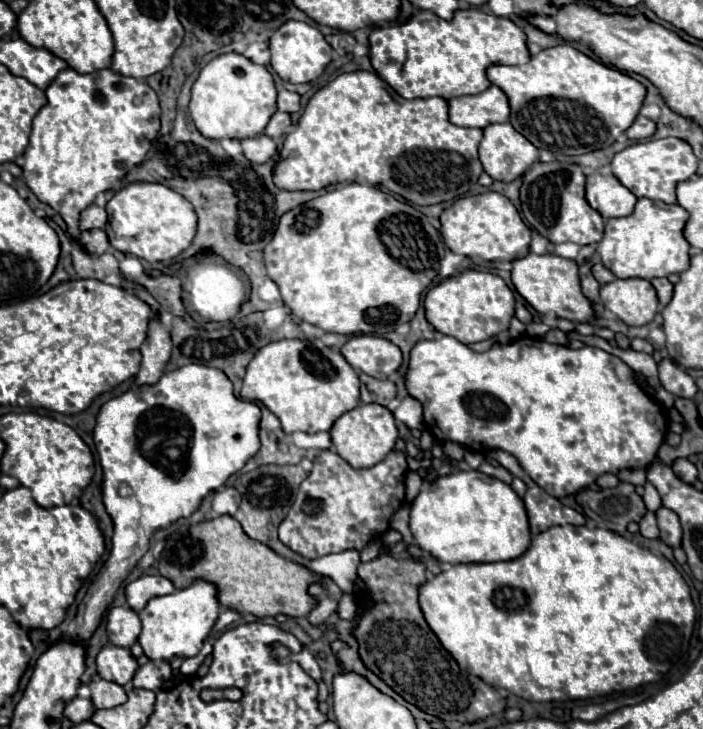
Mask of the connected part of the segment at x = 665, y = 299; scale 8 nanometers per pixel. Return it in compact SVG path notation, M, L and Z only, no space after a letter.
M652 278L650 284L656 288L660 304L666 306L666 304L670 302L670 298L672 298L672 288L674 288L674 286L670 284L670 280L668 280L668 278Z

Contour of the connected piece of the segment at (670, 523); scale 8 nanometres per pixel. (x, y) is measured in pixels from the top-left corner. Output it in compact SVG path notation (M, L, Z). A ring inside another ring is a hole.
M658 508L656 510L656 518L658 518L658 526L660 526L660 540L666 542L668 546L676 548L680 546L680 538L682 538L682 526L680 526L680 518L676 512L672 512L670 508Z

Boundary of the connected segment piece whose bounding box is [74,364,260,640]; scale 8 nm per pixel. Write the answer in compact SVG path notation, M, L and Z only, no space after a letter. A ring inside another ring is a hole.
M202 364L180 366L172 372L166 372L152 386L132 386L124 394L100 406L94 426L94 444L104 470L102 500L106 512L114 522L114 546L110 558L104 562L82 604L78 606L74 638L88 640L92 636L102 620L102 614L110 608L116 590L126 580L136 562L148 552L148 544L154 532L164 530L178 518L190 518L202 506L202 500L210 490L218 490L234 472L238 472L248 462L248 458L258 452L258 422L260 408L254 402L236 400L232 382L226 380L226 376L218 372L218 368L206 368ZM120 482L128 482L134 488L134 494L128 498L118 496Z

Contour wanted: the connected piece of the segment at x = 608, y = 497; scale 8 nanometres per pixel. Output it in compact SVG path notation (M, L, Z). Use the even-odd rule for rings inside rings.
M620 482L616 488L586 488L576 494L576 502L596 526L618 534L624 534L630 522L640 522L646 514L642 498L628 482Z

